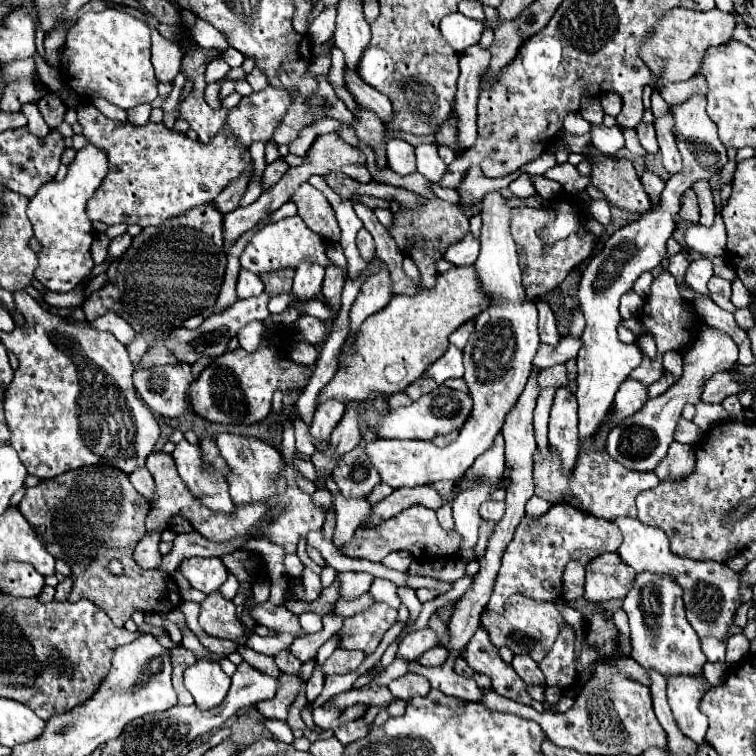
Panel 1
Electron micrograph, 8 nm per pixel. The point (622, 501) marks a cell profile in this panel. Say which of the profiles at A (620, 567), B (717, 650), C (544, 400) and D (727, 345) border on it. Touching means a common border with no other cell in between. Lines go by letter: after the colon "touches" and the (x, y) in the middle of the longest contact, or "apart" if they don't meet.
A: apart
B: apart
C: touches (544, 454)
D: touches (621, 463)

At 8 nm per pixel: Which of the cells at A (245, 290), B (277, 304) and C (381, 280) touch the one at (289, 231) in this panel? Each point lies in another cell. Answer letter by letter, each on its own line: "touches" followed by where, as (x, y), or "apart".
A: touches (251, 271)
B: apart
C: apart

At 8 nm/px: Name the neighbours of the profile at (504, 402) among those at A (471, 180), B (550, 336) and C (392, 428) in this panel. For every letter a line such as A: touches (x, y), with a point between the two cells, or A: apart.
A: touches (489, 191)
B: touches (537, 321)
C: touches (406, 439)

